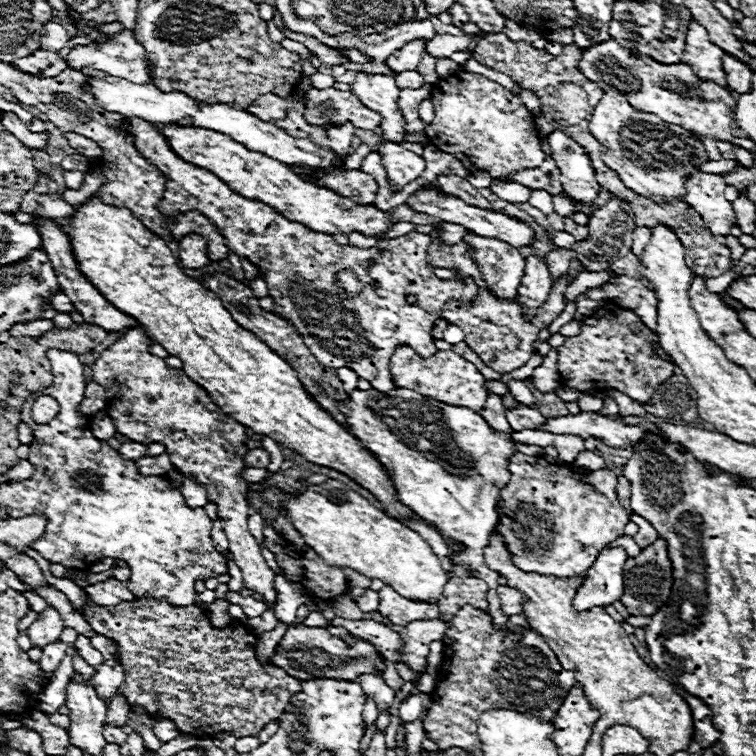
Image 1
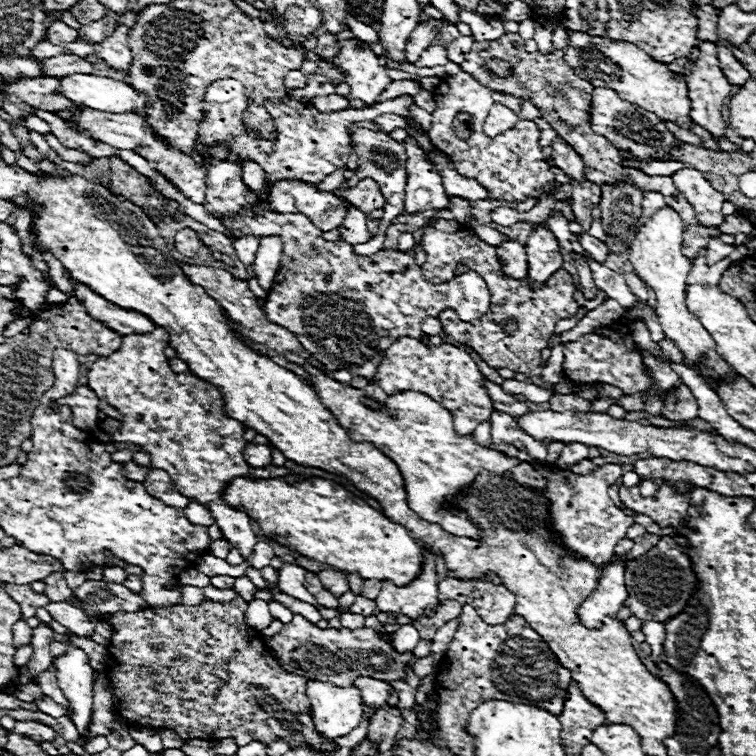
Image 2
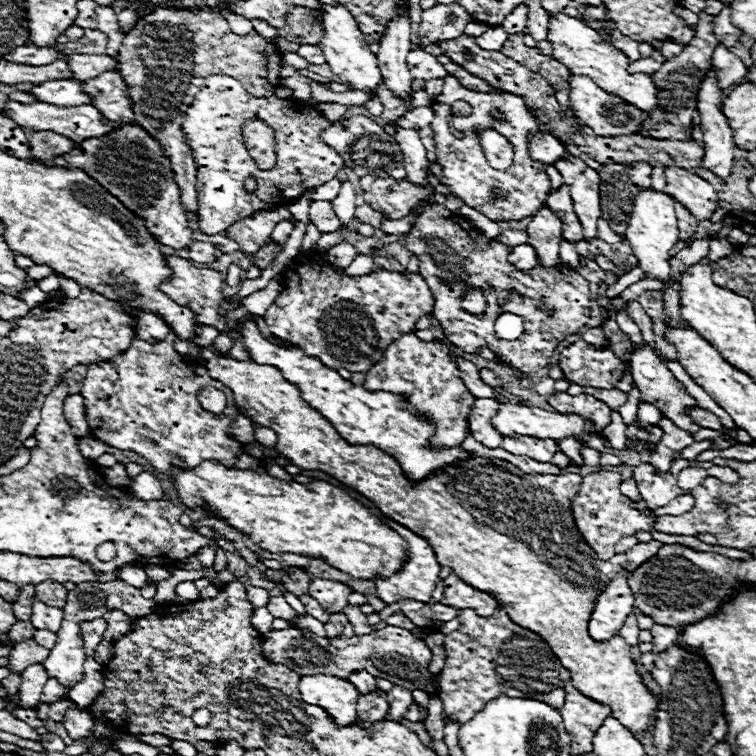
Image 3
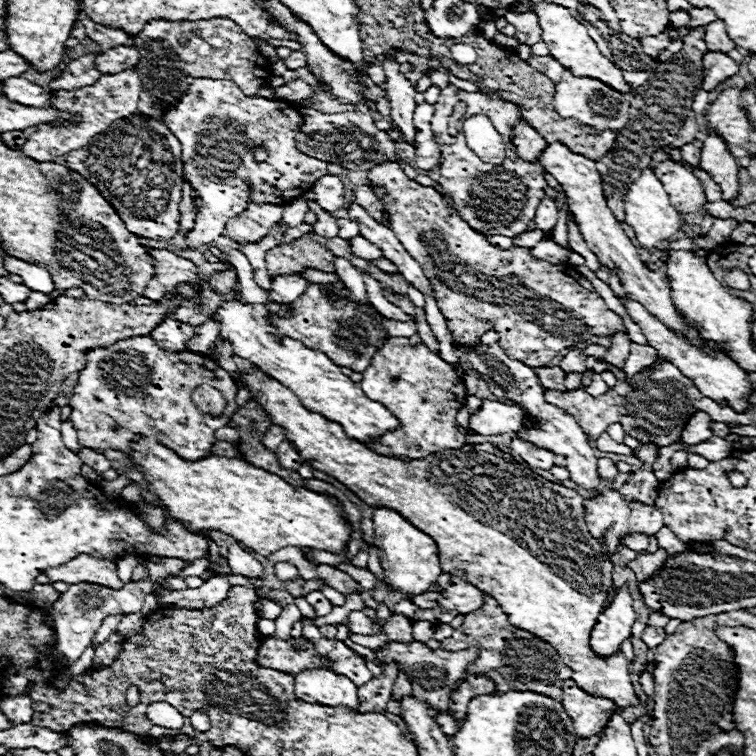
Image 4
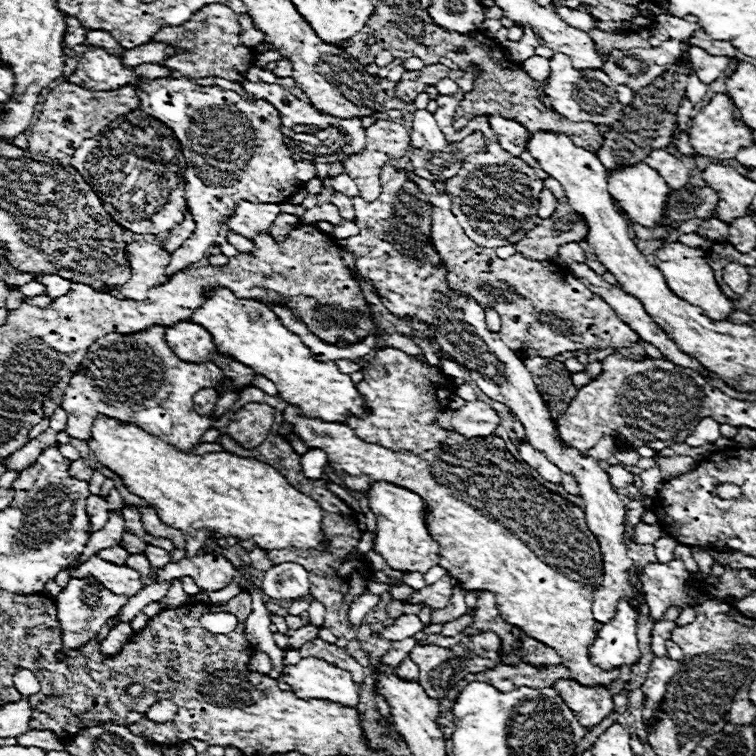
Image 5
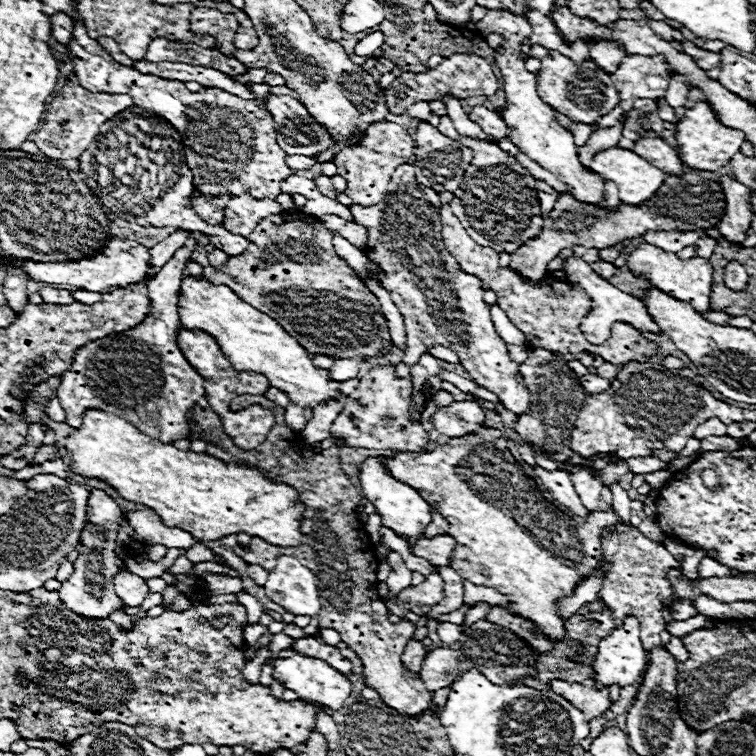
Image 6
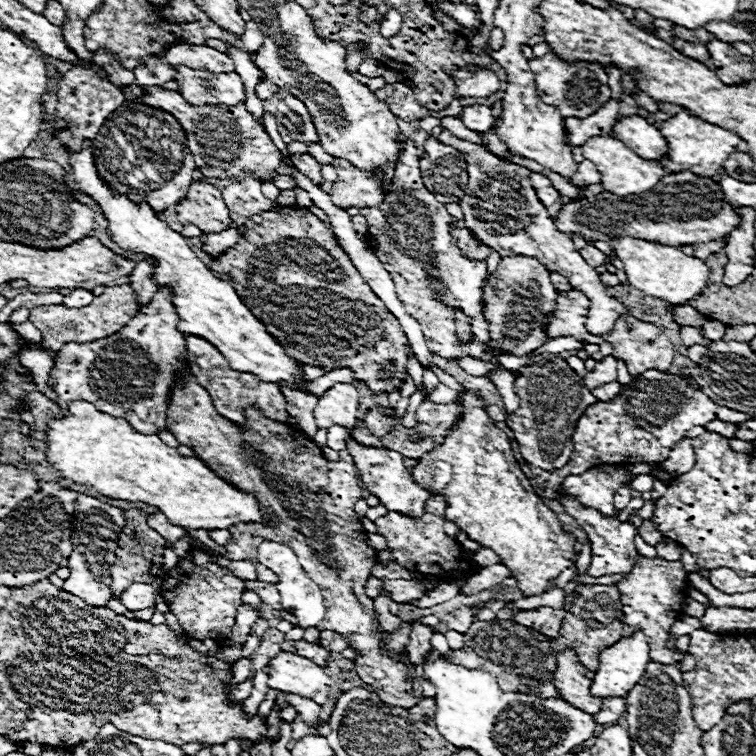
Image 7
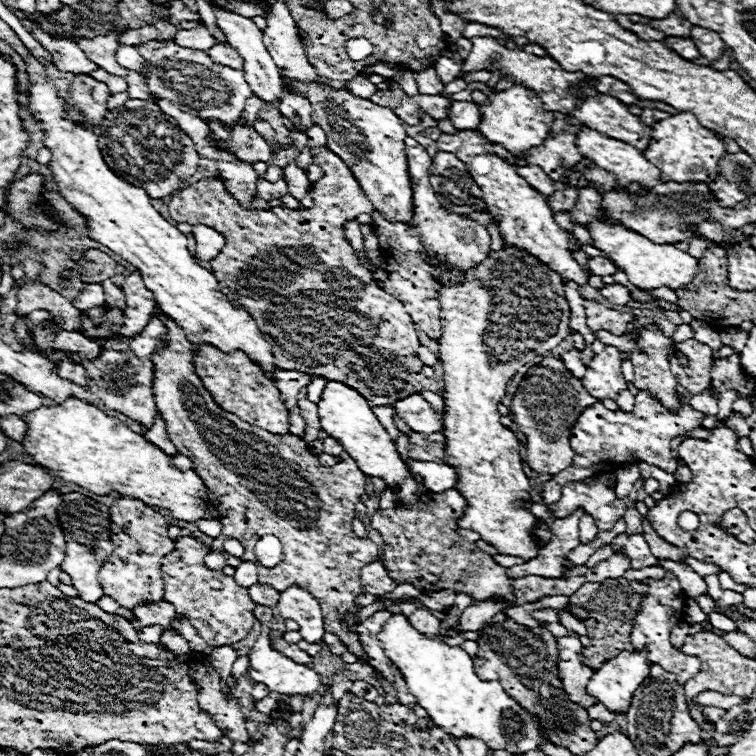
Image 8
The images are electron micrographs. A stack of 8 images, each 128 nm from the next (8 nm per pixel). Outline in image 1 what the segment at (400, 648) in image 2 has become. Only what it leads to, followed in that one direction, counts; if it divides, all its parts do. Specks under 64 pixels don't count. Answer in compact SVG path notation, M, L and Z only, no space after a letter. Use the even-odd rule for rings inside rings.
M340 618L340 626L344 626L348 632L364 638L366 642L374 644L378 648L378 652L392 660L392 662L398 662L398 646L400 646L400 640L398 640L398 634L394 630L390 630L388 626L384 624L378 624L374 620L344 620Z

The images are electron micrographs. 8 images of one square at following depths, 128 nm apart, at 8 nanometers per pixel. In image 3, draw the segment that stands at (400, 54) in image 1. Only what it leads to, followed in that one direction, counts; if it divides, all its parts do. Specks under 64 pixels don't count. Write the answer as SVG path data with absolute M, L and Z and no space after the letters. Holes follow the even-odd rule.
M436 4L434 8L422 12L418 46L454 40L464 34L464 26L468 22L472 22L472 18L460 4Z

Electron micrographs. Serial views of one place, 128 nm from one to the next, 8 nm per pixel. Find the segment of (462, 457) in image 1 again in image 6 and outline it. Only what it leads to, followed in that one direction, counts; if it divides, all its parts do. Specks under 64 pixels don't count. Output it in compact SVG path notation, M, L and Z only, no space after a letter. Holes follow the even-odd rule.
M194 260L188 262L182 278L182 296L180 296L180 324L184 328L198 328L214 336L222 354L230 360L236 370L252 370L264 374L270 386L286 392L290 396L290 404L286 406L284 424L300 432L306 426L306 408L316 408L322 400L334 400L338 396L336 380L330 380L330 370L316 368L310 360L310 354L294 336L290 336L278 320L266 316L254 306L240 300L228 286L212 284L208 280L192 280L190 274L202 274L202 266Z

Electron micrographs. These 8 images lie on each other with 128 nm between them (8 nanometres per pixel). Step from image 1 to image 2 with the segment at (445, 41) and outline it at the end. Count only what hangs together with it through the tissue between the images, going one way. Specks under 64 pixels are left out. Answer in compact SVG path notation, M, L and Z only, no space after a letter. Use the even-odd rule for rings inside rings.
M460 8L460 16L462 16L462 22L470 24L472 28L472 38L476 42L484 42L484 40L498 40L500 36L504 36L504 26L502 22L498 20L486 20L482 16L476 16L476 14L470 14L466 10ZM430 46L426 48L426 52L422 52L420 60L416 62L416 66L426 66L426 68L432 68L432 66L440 66L447 64L446 48L444 46Z

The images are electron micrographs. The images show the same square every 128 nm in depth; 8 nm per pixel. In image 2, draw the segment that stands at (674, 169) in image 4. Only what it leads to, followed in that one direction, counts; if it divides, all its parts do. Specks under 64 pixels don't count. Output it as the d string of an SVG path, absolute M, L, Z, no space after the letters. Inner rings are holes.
M682 168L672 174L672 180L676 188L686 196L686 200L692 204L698 222L704 226L718 228L724 222L722 204L726 202L722 192L714 190L712 184L702 176L702 172L694 168Z

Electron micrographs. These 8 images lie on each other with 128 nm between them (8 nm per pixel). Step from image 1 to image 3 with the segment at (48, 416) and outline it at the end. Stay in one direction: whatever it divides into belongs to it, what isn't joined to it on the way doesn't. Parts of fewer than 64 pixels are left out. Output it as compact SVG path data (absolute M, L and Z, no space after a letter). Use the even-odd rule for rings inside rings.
M70 394L64 402L64 416L68 420L68 424L74 428L74 432L78 436L88 436L88 420L86 420L86 406L84 406L84 398L80 394Z

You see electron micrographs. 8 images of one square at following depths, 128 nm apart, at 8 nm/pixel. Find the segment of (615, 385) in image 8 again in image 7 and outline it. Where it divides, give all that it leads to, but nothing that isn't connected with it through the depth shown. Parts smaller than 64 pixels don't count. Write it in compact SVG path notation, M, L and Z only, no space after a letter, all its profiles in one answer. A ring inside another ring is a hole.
M606 356L602 362L596 362L596 368L584 376L584 384L590 390L598 384L606 384L614 380L616 380L616 358L614 356Z

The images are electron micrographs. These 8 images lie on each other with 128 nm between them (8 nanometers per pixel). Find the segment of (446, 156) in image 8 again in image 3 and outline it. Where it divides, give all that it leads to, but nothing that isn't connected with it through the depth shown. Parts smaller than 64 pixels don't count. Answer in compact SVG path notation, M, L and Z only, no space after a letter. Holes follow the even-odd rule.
M422 106L422 108L414 108L412 112L400 116L400 118L394 120L394 122L388 122L388 126L396 126L396 124L398 124L398 126L402 126L402 128L420 130L422 126L428 126L428 124L432 122L432 118L434 118L434 112L432 112L430 108L426 108L426 106ZM486 130L482 134L482 148L486 154L486 160L490 162L492 168L498 170L506 170L512 164L512 146L508 144L508 140L504 136L500 136L494 130Z

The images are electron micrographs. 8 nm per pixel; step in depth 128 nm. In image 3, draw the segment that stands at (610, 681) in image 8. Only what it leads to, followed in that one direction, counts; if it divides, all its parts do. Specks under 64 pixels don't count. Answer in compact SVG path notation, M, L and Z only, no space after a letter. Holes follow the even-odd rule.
M620 570L616 578L612 578L610 584L598 594L588 622L590 636L598 642L610 640L624 624L624 618L634 610L634 596L626 584L626 572Z

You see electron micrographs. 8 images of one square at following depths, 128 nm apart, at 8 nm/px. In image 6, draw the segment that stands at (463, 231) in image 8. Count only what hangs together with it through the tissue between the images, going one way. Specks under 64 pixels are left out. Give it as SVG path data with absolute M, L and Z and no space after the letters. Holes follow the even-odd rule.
M402 164L396 168L396 172L390 178L388 184L388 192L382 198L382 204L370 206L370 208L362 208L358 204L350 206L350 212L354 216L354 222L362 224L368 230L368 240L364 246L364 254L380 266L380 270L384 272L382 278L382 286L390 292L392 302L398 306L400 314L404 316L404 328L406 328L406 338L408 338L408 352L402 358L408 364L416 364L418 358L422 356L424 348L428 346L444 346L450 348L458 354L460 364L464 366L464 370L470 374L470 378L480 384L482 388L494 392L498 396L498 400L514 414L518 412L530 412L530 390L526 388L522 374L520 374L520 364L516 364L514 360L510 360L508 356L508 344L498 336L494 322L490 320L490 308L486 306L482 294L482 286L480 280L476 276L470 276L466 272L460 270L458 262L450 256L450 252L446 250L442 238L440 238L440 216L438 216L438 208L440 208L440 196L430 190L430 188L422 188L416 182L416 174L414 174L414 166L410 164Z

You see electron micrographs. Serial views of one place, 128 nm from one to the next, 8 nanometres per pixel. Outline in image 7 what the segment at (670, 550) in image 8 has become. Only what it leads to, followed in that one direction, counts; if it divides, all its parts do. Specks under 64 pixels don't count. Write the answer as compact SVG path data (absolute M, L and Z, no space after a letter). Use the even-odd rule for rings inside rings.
M644 520L638 530L640 530L640 536L644 538L644 542L648 542L650 546L656 546L662 540L662 534L654 528L654 524L650 520Z

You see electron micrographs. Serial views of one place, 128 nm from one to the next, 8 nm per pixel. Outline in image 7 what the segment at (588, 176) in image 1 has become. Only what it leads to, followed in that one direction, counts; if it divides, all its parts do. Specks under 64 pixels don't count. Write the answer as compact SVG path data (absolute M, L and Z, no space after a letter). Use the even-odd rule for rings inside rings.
M476 104L476 106L466 106L460 114L462 122L466 128L474 130L474 132L484 132L484 130L490 130L494 126L494 116L492 116L492 110L488 106L482 106L482 104Z

